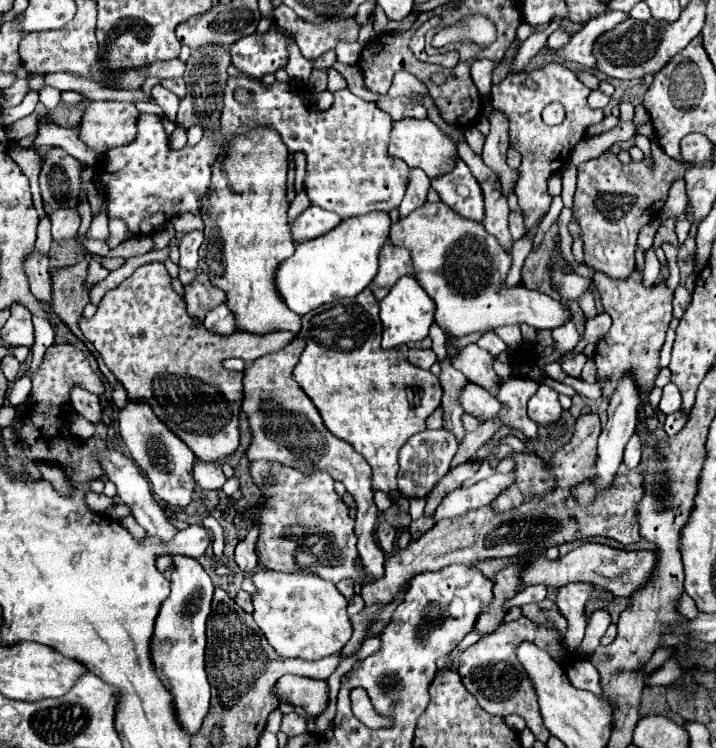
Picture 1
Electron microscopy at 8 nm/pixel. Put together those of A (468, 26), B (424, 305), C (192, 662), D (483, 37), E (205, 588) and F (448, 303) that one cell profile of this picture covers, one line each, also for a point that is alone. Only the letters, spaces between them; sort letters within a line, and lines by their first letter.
A D
B
C E
F

